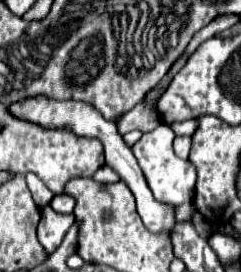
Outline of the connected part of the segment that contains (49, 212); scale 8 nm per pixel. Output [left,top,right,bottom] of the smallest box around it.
[38,206,70,252]

